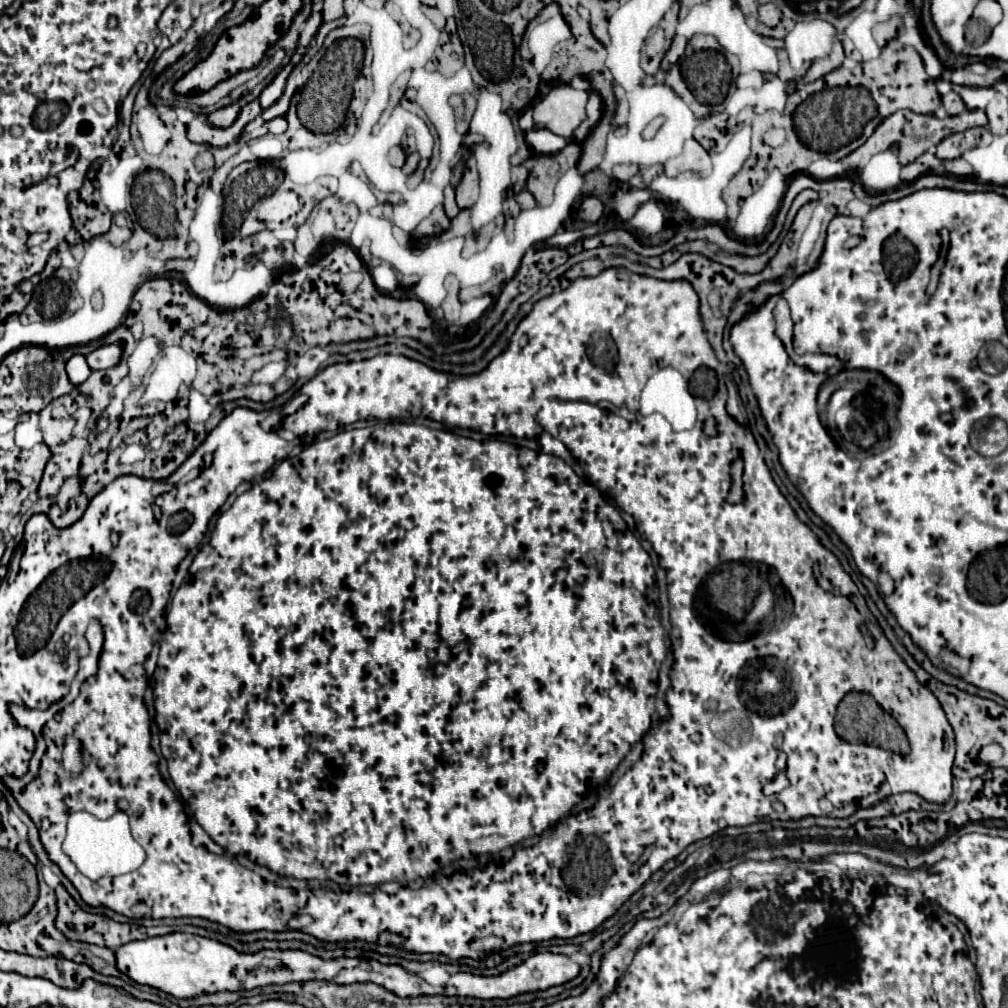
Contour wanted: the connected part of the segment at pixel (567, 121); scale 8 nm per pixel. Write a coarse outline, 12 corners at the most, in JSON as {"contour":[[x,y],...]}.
{"contour":[[554,86],[534,106],[536,128],[570,138],[590,92]]}

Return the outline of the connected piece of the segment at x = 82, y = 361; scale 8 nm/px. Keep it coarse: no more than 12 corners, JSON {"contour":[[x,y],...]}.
{"contour":[[74,354],[66,362],[68,378],[82,384],[90,374],[86,358]]}

